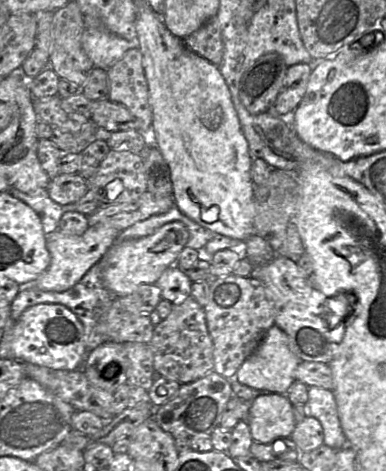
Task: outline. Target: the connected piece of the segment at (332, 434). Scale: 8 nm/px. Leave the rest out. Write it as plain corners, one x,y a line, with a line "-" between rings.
316,386
308,387
308,401
305,406
306,416
318,419
322,425
323,444
336,450
348,445
338,417
336,400
331,390

